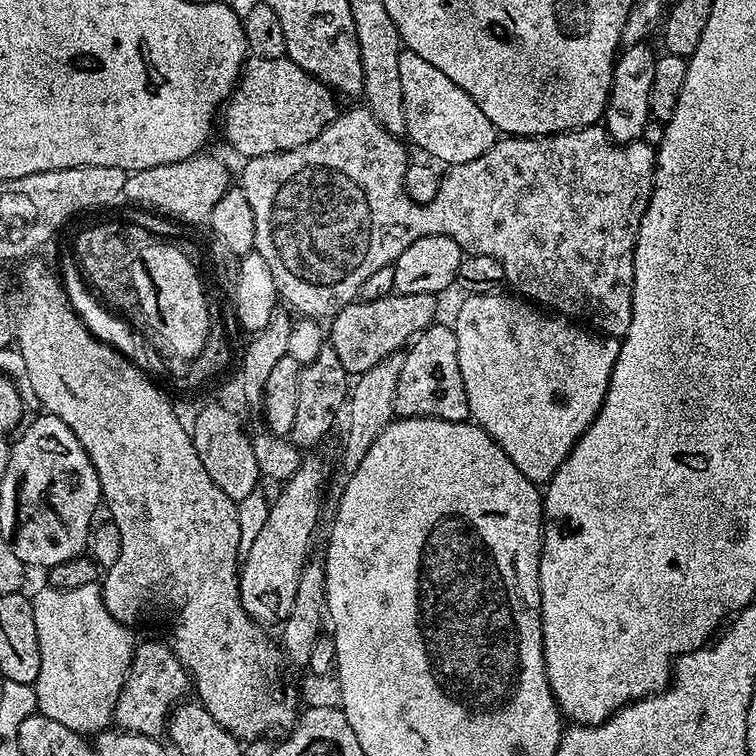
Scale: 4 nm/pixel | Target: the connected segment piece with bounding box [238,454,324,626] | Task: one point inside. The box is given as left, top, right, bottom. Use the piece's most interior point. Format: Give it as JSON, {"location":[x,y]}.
{"location":[269,574]}

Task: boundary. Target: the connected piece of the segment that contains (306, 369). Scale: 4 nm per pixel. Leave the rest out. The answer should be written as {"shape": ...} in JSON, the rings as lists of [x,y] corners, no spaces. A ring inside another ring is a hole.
{"shape":[[[325,342],[310,363],[301,367],[298,374],[298,402],[294,413],[294,426],[290,426],[287,439],[295,448],[312,450],[328,436],[332,427],[337,427],[345,407],[350,387],[350,373],[342,366],[331,343]]]}

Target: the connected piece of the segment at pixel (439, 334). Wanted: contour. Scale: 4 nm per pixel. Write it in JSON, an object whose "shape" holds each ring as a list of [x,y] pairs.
{"shape":[[[433,322],[419,333],[407,345],[403,353],[402,372],[398,374],[398,384],[394,386],[393,413],[402,416],[433,416],[443,420],[468,420],[468,403],[466,390],[462,386],[462,374],[458,370],[458,352],[455,327],[448,328],[441,322]]]}

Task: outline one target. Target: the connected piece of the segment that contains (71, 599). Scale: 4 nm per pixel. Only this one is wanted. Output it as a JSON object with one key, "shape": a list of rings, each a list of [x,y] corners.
{"shape":[[[96,584],[77,588],[49,586],[42,589],[37,596],[33,595],[31,601],[34,610],[34,630],[40,651],[38,678],[34,685],[39,715],[54,718],[54,722],[62,722],[66,730],[74,730],[81,734],[99,734],[105,731],[113,723],[114,706],[128,676],[128,667],[132,665],[133,629],[115,620],[110,610],[106,610],[100,588]]]}

